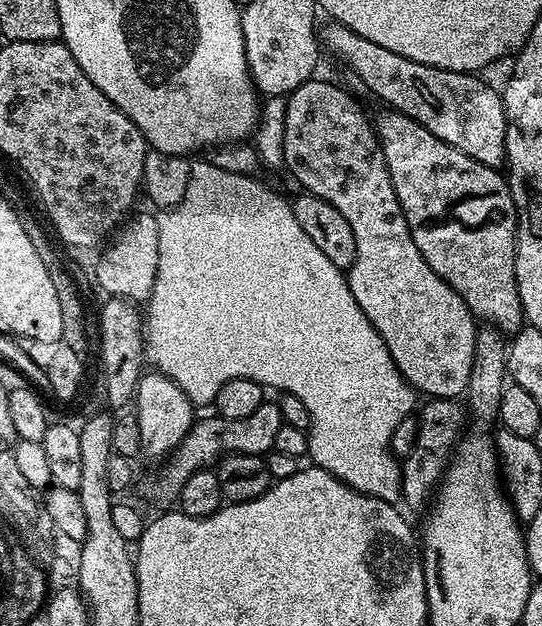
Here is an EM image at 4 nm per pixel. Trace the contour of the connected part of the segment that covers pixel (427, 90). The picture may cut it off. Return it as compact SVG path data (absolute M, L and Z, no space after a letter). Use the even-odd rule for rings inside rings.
M328 21L319 28L318 38L323 46L337 55L358 78L364 82L368 91L373 91L378 98L393 111L401 111L418 125L430 129L434 137L438 137L446 145L474 157L474 161L482 161L487 167L503 168L506 163L506 113L501 92L496 91L488 83L480 80L481 76L467 71L447 71L430 65L422 65L418 61L410 61L406 57L398 57L398 53L390 53L390 49L382 49L382 45L374 45L374 41L366 41L366 37L358 37L354 29L335 21Z

